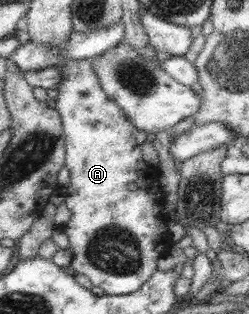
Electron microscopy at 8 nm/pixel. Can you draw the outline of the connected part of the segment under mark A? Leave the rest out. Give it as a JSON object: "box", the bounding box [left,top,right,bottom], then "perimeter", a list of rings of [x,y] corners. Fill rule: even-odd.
{"box":[55,59,172,296],"perimeter":[[[61,59],[55,68],[63,76],[56,88],[55,109],[64,135],[64,167],[71,179],[70,184],[61,189],[65,207],[71,213],[63,229],[72,255],[70,266],[108,296],[122,296],[139,289],[156,270],[157,259],[170,251],[172,243],[167,231],[164,193],[160,190],[157,172],[142,159],[135,142],[137,129],[101,90],[91,59]]]}

